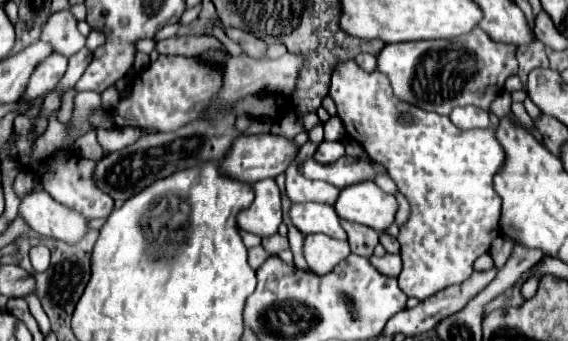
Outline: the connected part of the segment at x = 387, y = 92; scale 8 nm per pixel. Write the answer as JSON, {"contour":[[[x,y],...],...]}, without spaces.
{"contour":[[[353,60],[343,62],[335,68],[331,78],[329,96],[333,96],[337,104],[337,116],[343,120],[343,126],[351,138],[355,138],[367,154],[383,164],[389,170],[389,176],[397,184],[399,192],[409,200],[411,212],[407,222],[401,226],[397,242],[401,244],[403,270],[399,274],[399,288],[407,296],[415,296],[417,300],[425,300],[431,294],[453,286],[463,284],[471,278],[473,262],[489,252],[491,242],[499,236],[499,212],[501,204],[497,204],[497,192],[493,190],[493,178],[505,164],[505,150],[497,140],[497,128],[457,128],[449,116],[441,116],[437,112],[425,112],[417,106],[399,102],[389,88],[389,80],[381,76],[381,72],[363,72]]]}

